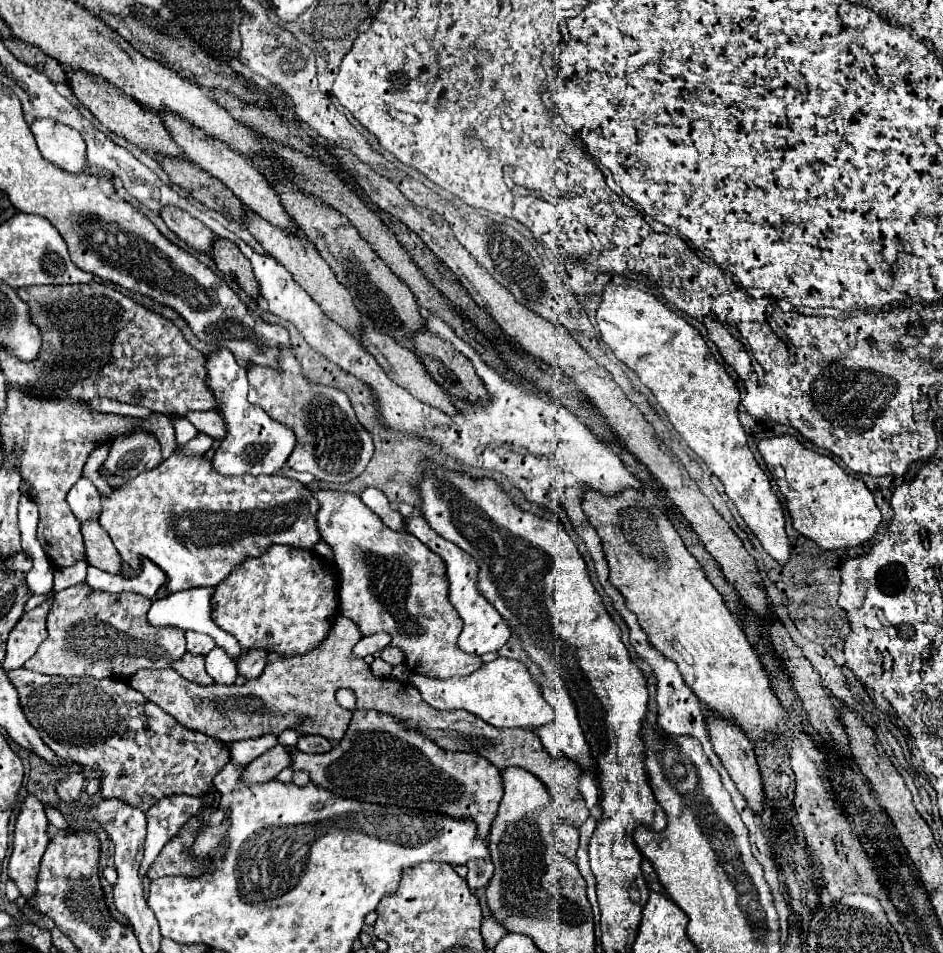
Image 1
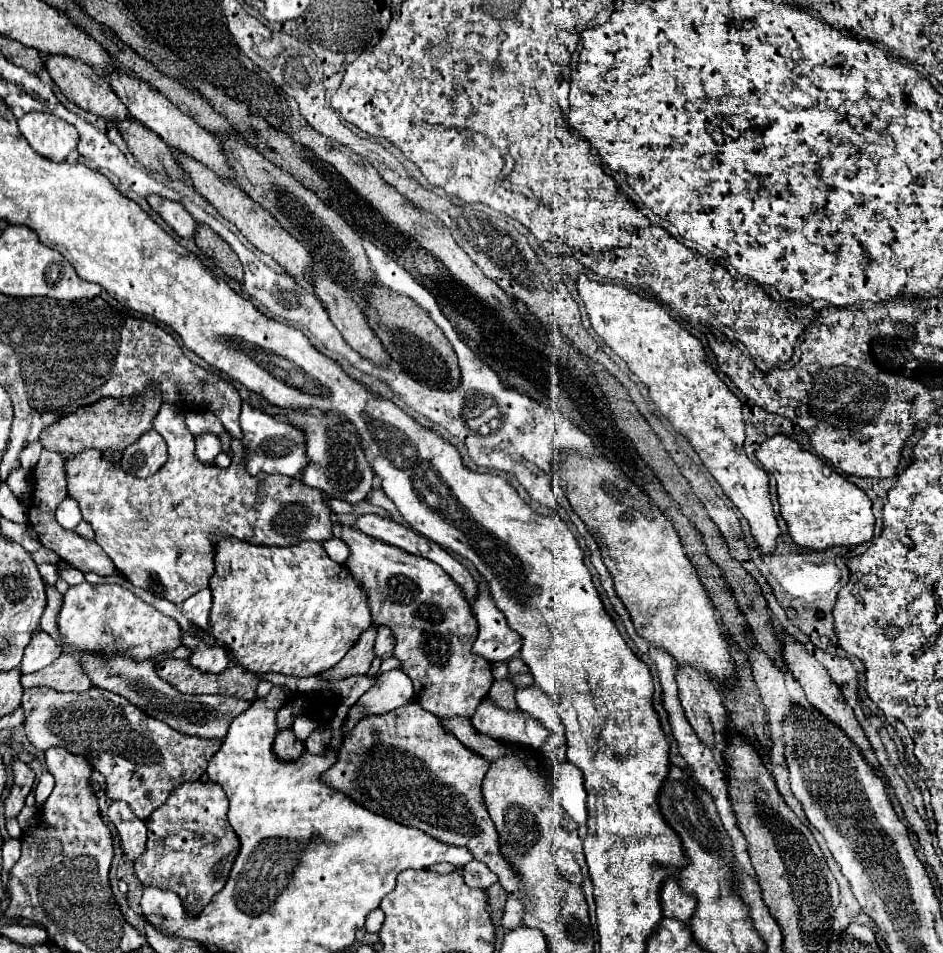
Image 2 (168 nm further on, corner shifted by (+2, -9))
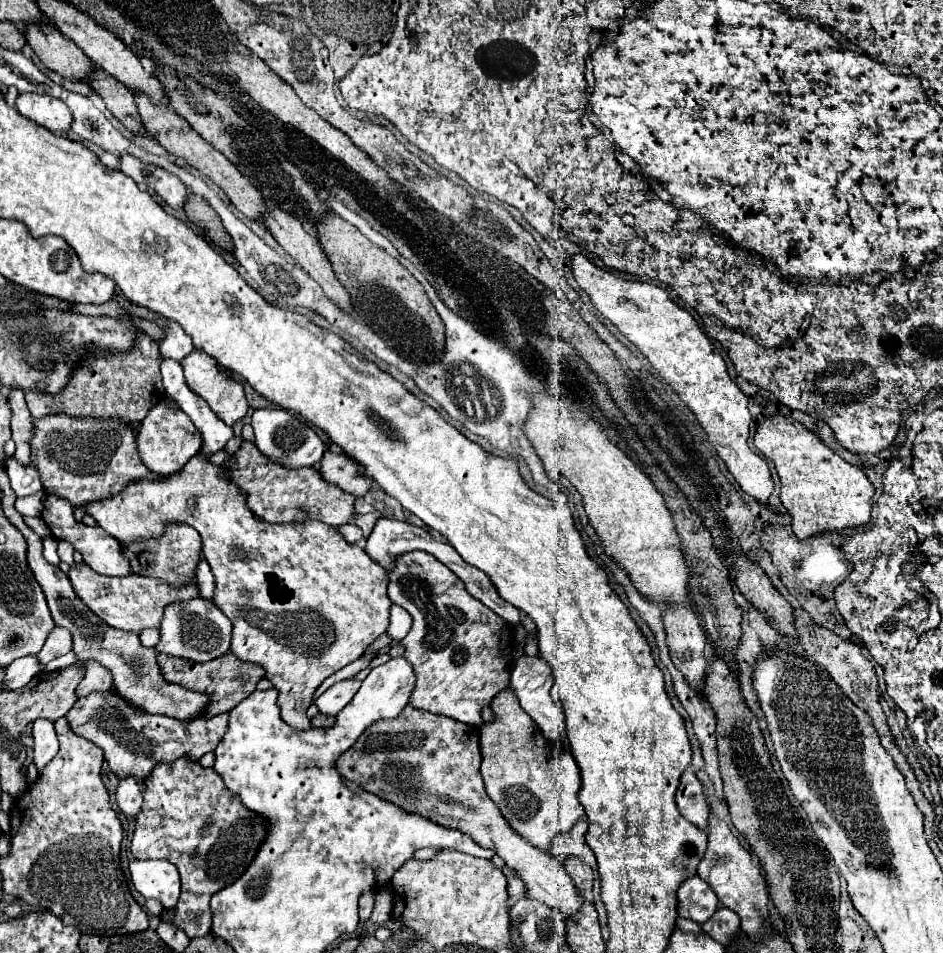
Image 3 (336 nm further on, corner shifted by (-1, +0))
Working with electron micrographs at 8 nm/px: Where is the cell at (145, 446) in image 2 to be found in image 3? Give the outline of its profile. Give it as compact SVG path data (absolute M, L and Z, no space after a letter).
M164 402L156 404L148 416L140 422L138 434L136 434L136 448L140 454L140 460L152 470L160 474L174 474L184 468L184 464L198 454L202 446L202 436L194 428L192 420L182 410L170 410Z

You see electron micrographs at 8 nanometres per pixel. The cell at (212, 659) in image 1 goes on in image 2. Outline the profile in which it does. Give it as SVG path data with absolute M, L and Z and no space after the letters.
M183 633L181 645L191 649L191 655L187 657L187 661L205 673L221 673L223 669L227 669L231 665L227 649L223 645L209 645L199 635Z

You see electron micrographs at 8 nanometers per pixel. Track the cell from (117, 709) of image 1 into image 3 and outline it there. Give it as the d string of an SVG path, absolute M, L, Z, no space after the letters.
M102 692L78 698L74 708L66 714L66 720L74 734L80 734L82 738L94 742L104 750L104 758L118 778L134 776L136 782L144 782L148 778L148 772L152 772L156 764L172 764L172 760L178 760L180 756L200 760L202 754L216 748L216 744L224 738L228 730L228 714L184 722L142 712L116 692Z

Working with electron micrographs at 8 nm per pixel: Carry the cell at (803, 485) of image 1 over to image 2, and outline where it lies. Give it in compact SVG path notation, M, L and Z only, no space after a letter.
M773 435L755 451L763 469L777 479L781 515L787 521L791 539L809 549L827 549L839 545L859 545L873 537L875 517L869 497L843 475L827 467L817 455L805 451L787 435Z

